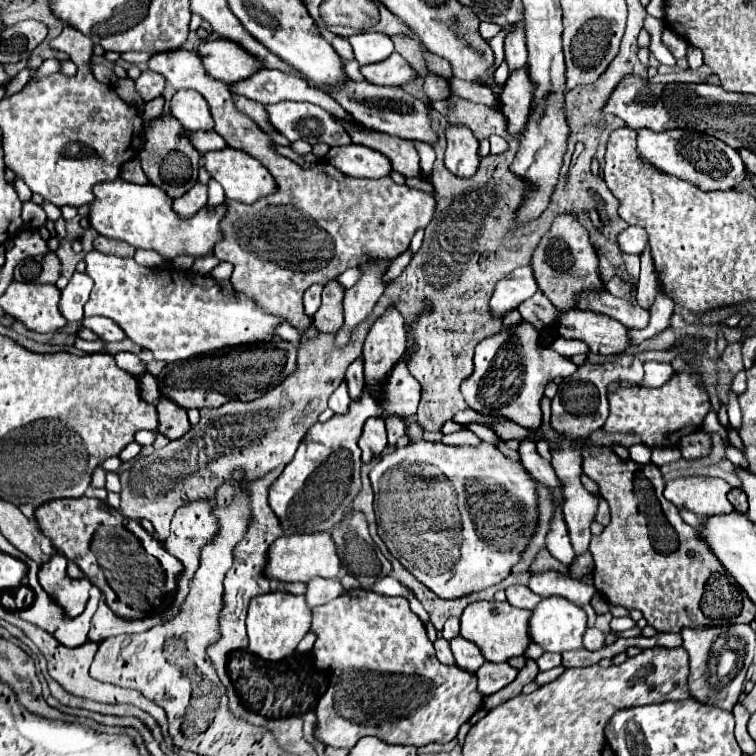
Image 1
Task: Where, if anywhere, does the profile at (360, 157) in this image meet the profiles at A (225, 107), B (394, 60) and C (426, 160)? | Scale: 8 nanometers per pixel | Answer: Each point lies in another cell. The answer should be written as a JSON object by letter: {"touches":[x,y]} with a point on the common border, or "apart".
{"A":{"touches":[353,176]},"B":"apart","C":"apart"}

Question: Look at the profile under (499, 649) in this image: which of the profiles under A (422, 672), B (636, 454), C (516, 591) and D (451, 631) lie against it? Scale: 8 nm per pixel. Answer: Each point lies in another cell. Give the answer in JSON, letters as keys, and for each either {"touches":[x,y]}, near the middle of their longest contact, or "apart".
{"A":"apart","B":"apart","C":{"touches":[516,606]},"D":{"touches":[460,626]}}

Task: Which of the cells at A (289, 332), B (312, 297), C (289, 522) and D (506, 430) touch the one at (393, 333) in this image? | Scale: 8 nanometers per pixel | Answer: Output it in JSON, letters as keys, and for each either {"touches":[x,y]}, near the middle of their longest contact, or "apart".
{"A":"apart","B":"apart","C":{"touches":[394,364]},"D":"apart"}

